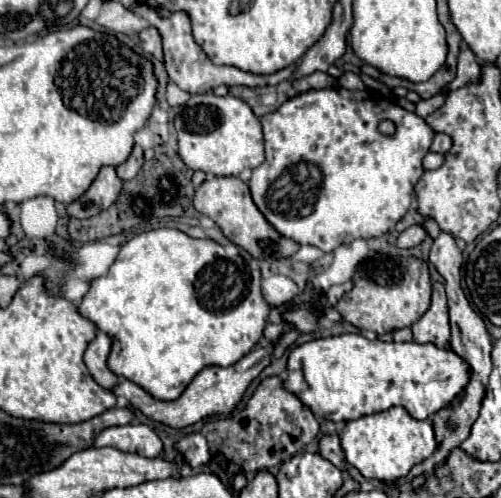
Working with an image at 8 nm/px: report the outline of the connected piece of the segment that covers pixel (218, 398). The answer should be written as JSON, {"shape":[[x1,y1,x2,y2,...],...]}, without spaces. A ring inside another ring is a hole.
{"shape":[[271,346,269,348,261,348,261,350,255,350,251,354,247,354,245,358,241,358,239,362,235,362,233,366,229,368,221,368,221,366,209,366,205,370,201,370,193,380,191,384,185,388,185,392,177,398,177,400,171,400,171,402,163,402,163,400,155,400,153,396,149,396,143,388,139,388,137,384,125,380,125,378,119,378,117,386,111,388,111,392,115,396,125,396,129,400,129,404,137,410,141,410,147,418,151,420,157,420,161,424,167,424,171,428,185,428,185,426,191,426,207,416,217,416,217,414,229,414,231,410,235,410,237,402,243,398,247,386,251,384,251,380,255,376,259,376,259,372,271,362]]}

